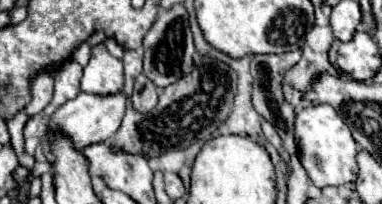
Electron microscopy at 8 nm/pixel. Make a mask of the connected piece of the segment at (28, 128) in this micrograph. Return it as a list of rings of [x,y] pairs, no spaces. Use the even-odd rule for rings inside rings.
[[[48,104],[40,114],[32,116],[26,126],[24,126],[24,140],[26,140],[26,146],[24,146],[24,152],[34,156],[34,150],[36,146],[44,140],[44,134],[48,130],[48,122],[50,122],[50,116],[56,108],[52,104]]]

